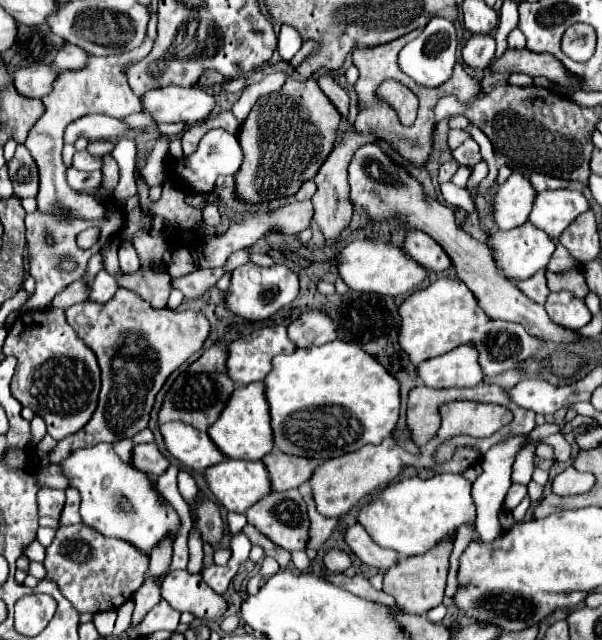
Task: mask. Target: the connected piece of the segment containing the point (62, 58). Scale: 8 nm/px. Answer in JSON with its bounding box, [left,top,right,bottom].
[55,44,87,70]

